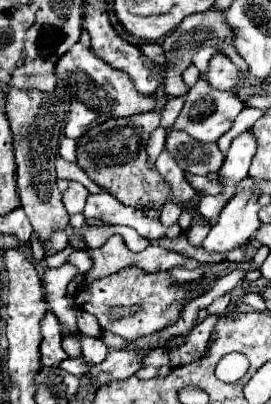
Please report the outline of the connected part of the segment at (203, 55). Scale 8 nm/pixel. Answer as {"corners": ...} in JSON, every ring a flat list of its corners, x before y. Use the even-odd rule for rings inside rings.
{"corners":[[202,47,198,53,196,53,196,57,194,57,194,65,200,69,200,71,204,71,206,69,206,65,208,65,208,61,212,59,212,55,216,53,218,49,214,49,214,47]]}

